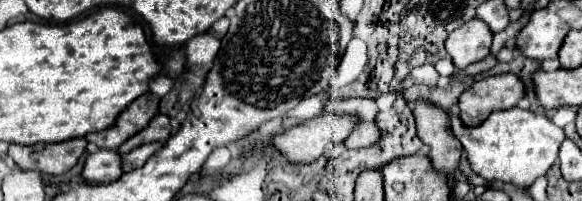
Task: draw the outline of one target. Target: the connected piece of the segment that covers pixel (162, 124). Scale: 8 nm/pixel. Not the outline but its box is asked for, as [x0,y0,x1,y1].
[119,114,171,154]

